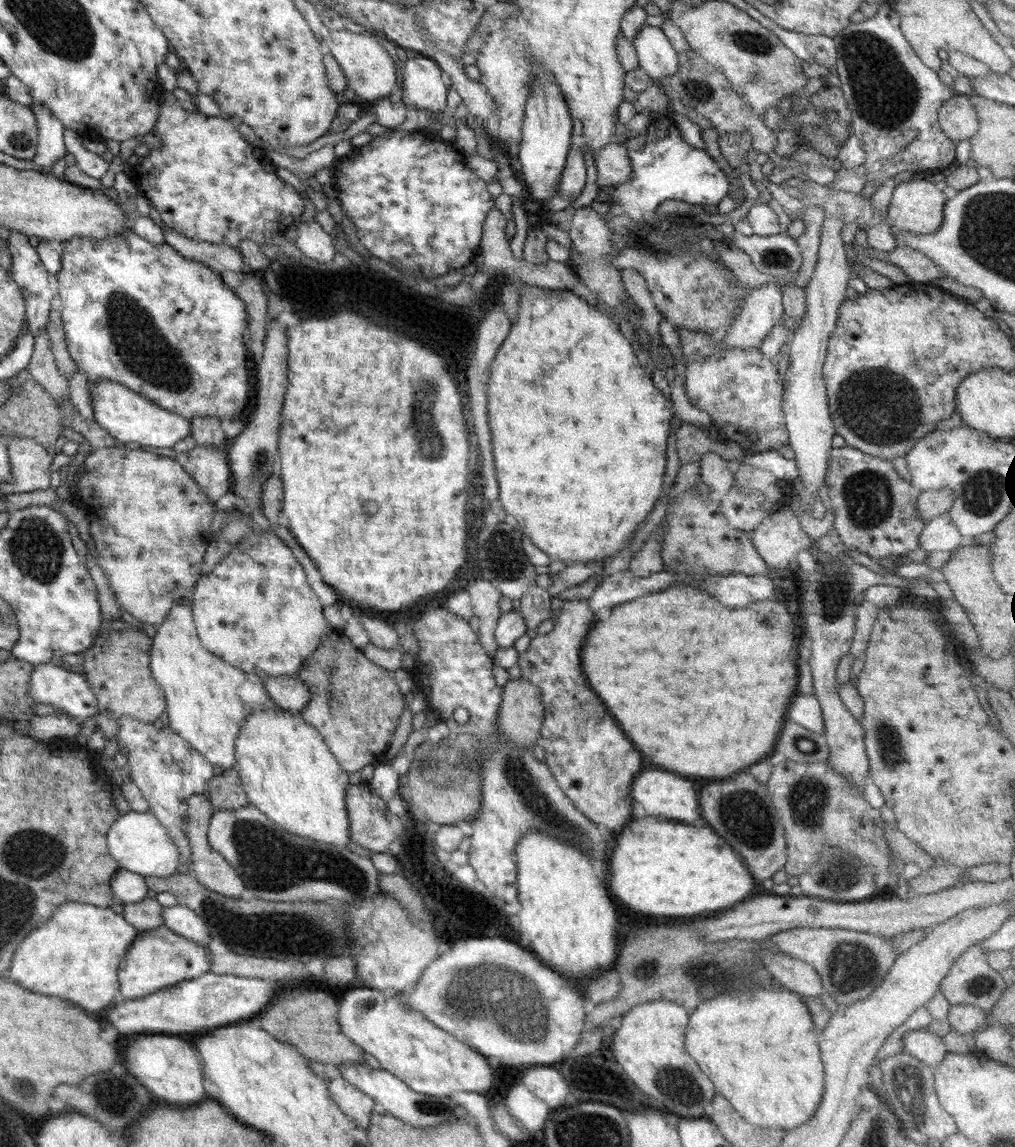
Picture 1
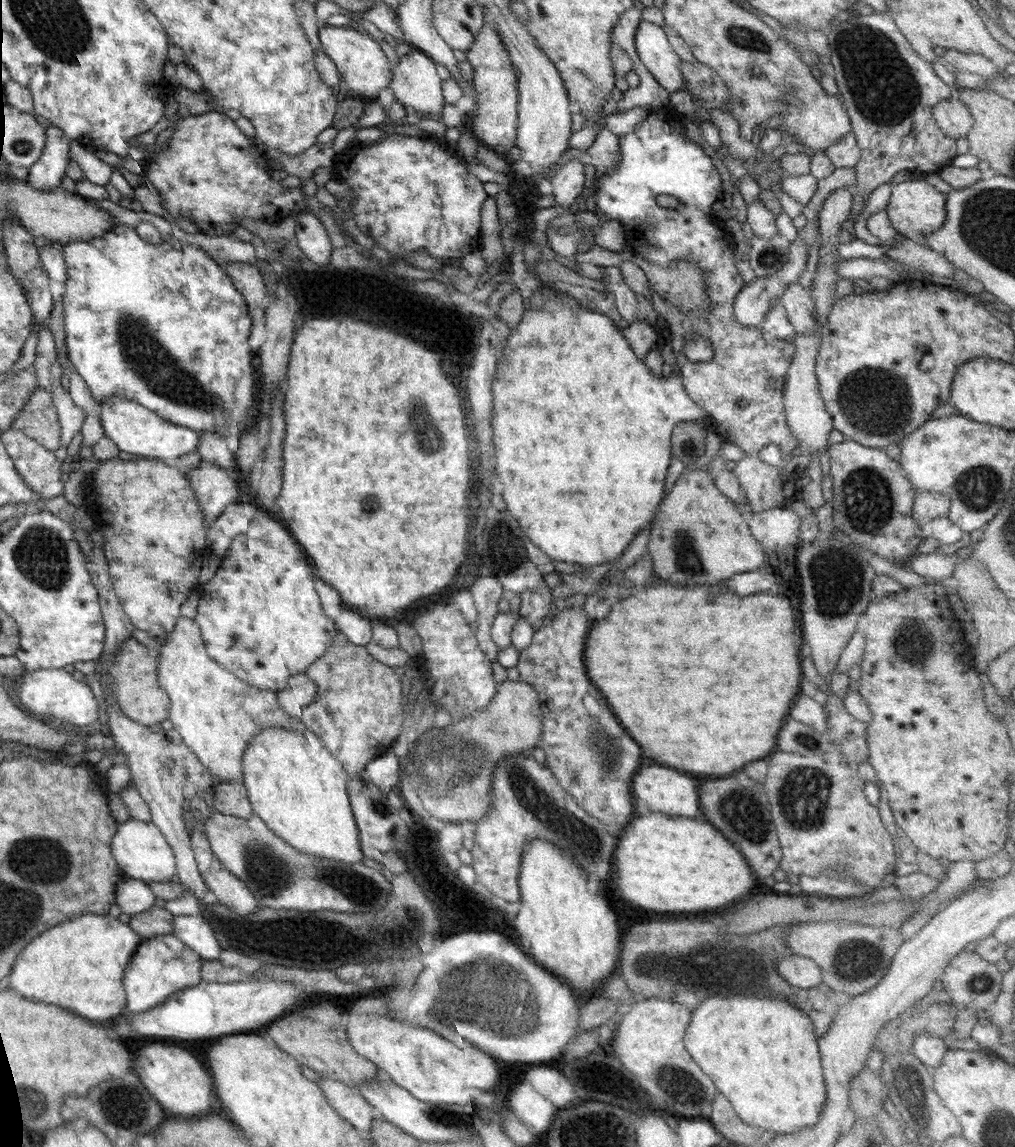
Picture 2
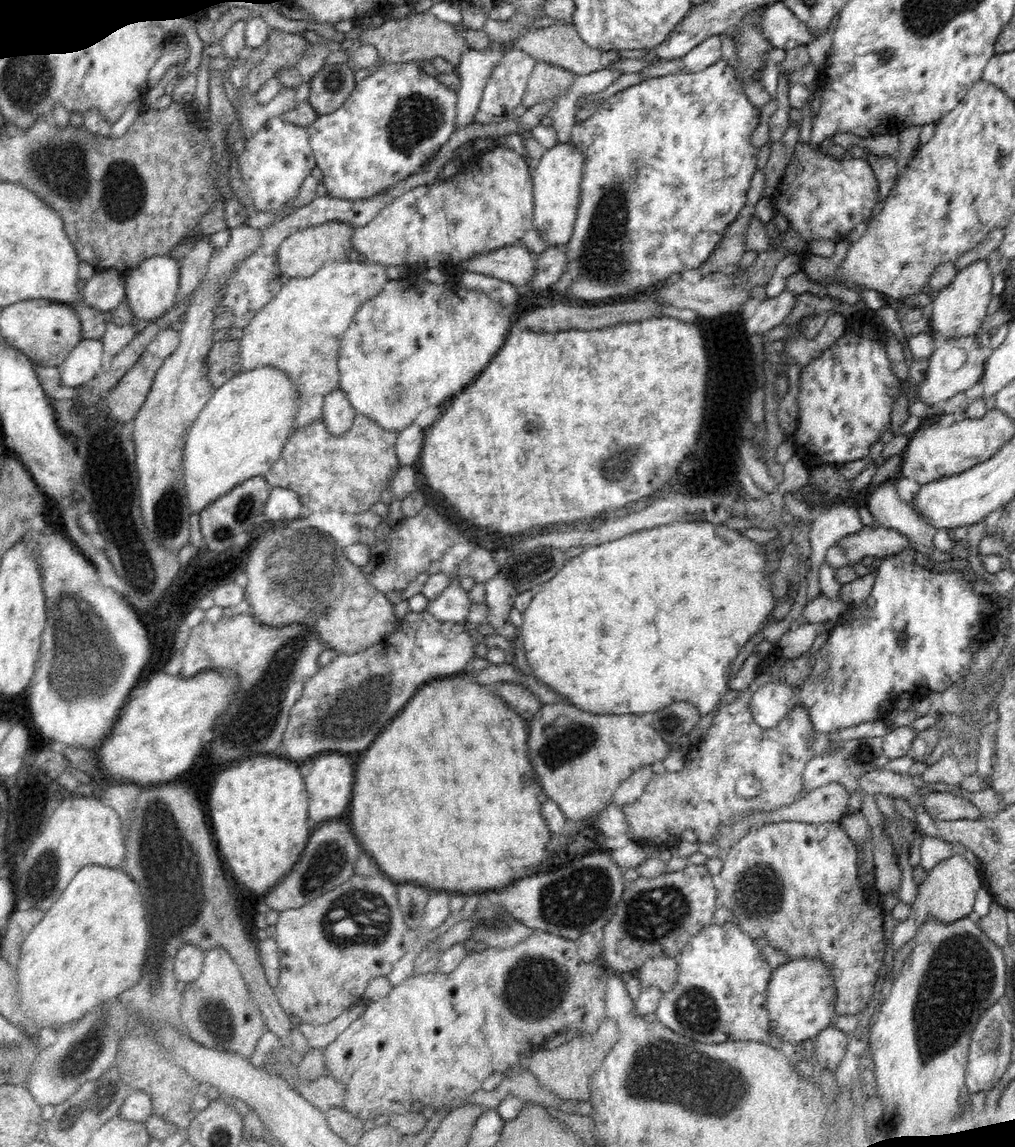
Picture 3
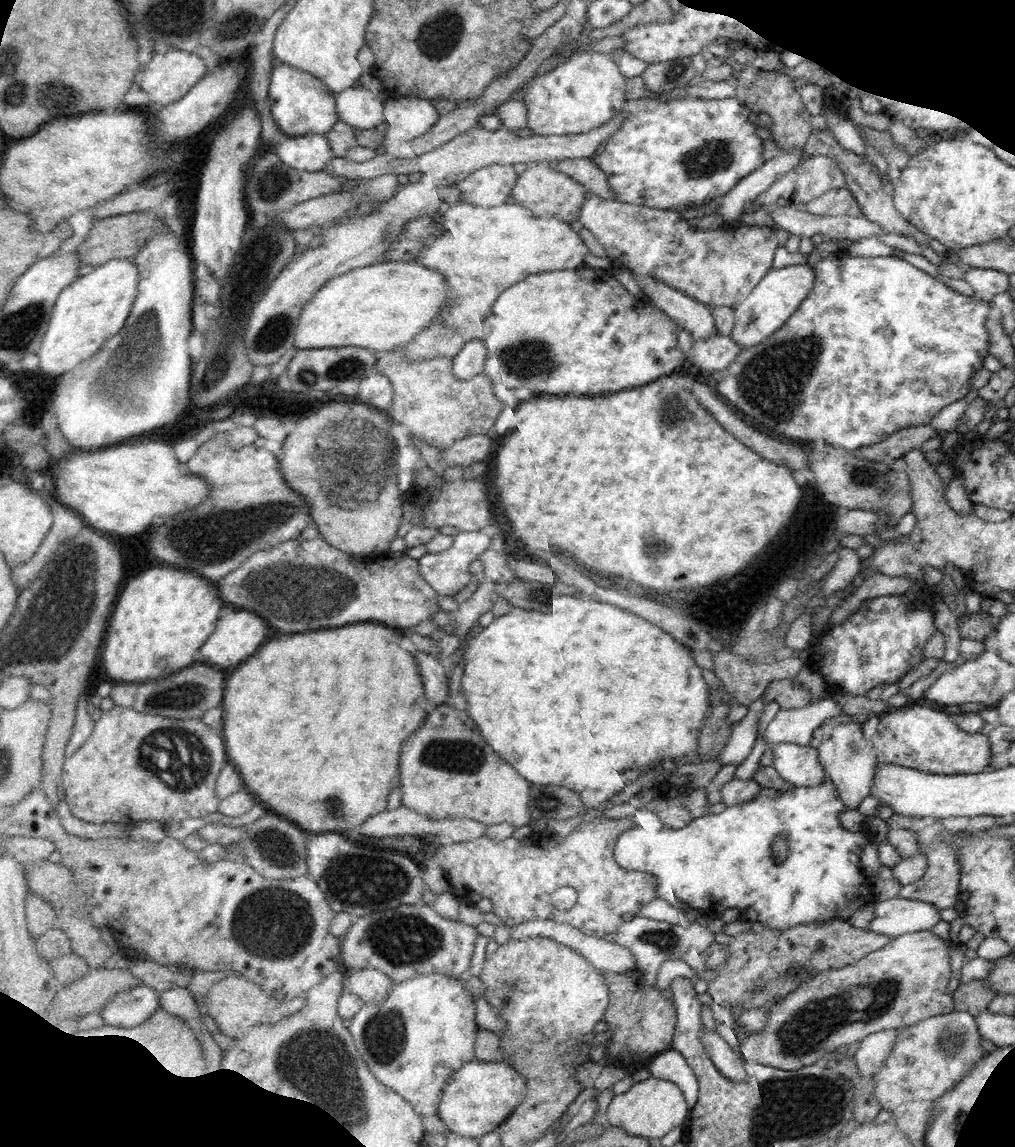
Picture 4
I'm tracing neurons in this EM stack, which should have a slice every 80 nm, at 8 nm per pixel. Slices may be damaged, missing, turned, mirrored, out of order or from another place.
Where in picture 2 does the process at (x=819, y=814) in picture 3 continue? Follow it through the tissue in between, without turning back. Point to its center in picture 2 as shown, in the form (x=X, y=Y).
(x=800, y=306)

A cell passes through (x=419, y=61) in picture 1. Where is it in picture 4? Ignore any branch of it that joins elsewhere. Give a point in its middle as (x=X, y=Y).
(x=989, y=678)

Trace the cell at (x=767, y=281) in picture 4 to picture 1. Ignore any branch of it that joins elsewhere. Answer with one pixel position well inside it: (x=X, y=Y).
(x=133, y=420)

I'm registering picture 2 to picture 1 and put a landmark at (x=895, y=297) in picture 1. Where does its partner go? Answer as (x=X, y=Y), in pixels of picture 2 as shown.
(x=893, y=291)

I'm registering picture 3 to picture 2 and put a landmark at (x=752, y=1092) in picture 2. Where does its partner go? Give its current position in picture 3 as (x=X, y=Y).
(x=58, y=940)

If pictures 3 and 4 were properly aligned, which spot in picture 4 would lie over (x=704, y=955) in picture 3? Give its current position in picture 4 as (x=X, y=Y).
(x=426, y=1002)

